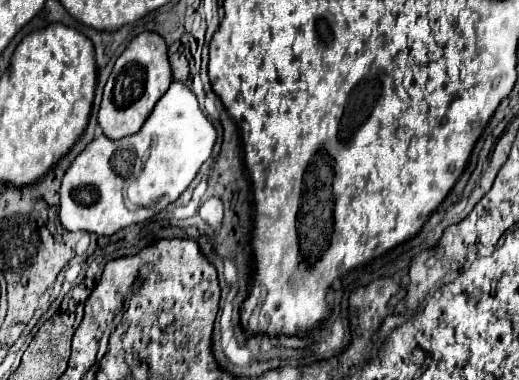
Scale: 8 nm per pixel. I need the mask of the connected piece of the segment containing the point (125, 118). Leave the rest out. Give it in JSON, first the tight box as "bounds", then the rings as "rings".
{"bounds":[98,32,172,140],"rings":[[[142,32],[138,34],[128,48],[120,54],[120,58],[114,64],[114,70],[106,82],[98,124],[102,132],[110,140],[118,140],[124,136],[130,136],[142,128],[150,112],[154,110],[158,98],[168,90],[172,80],[168,54],[166,54],[166,42],[156,32]]]}

